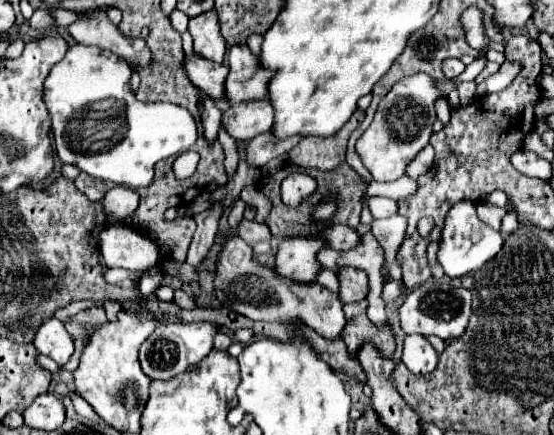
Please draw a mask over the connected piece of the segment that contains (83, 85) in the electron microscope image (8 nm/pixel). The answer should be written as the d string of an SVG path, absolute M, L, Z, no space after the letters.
M74 45L46 77L44 101L52 119L56 153L62 163L76 165L80 171L86 171L96 179L140 189L154 181L154 165L164 157L184 153L196 141L198 131L192 115L184 107L170 102L140 103L130 91L130 75L132 71L128 71L126 61L116 57L112 51Z

